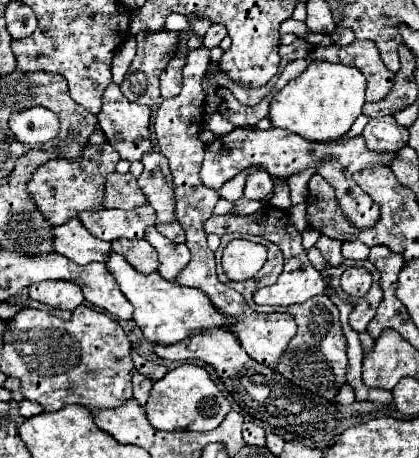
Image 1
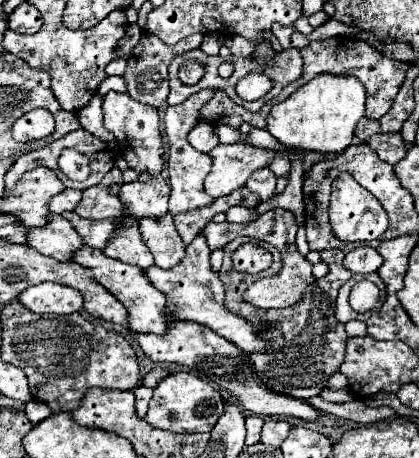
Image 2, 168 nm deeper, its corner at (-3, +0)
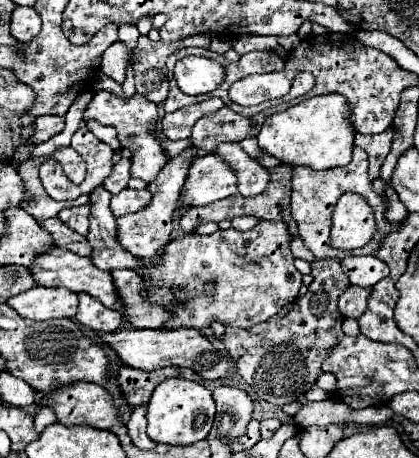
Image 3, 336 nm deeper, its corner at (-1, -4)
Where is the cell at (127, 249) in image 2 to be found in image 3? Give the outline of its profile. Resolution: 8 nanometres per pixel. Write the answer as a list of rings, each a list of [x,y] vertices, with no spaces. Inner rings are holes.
[[[99,186],[91,194],[91,228],[87,234],[89,244],[93,246],[91,260],[101,270],[115,268],[141,268],[143,260],[125,252],[117,240],[117,218],[109,208],[111,194]]]

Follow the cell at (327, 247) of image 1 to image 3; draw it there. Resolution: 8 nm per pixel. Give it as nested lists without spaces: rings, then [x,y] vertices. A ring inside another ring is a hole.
[[[337,258],[315,260],[311,264],[315,278],[309,284],[307,296],[285,304],[285,308],[281,308],[273,320],[265,320],[265,324],[255,324],[247,330],[225,326],[223,344],[235,360],[243,380],[261,400],[283,406],[315,388],[315,380],[321,374],[321,364],[343,336],[343,316],[337,310],[337,298],[349,286],[349,278],[341,270],[339,262],[341,260]]]

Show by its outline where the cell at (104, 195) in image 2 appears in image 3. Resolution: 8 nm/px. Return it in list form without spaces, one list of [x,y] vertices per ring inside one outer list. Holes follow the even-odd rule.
[[[89,204],[61,210],[59,212],[59,220],[69,224],[75,232],[87,236],[87,232],[89,232]]]

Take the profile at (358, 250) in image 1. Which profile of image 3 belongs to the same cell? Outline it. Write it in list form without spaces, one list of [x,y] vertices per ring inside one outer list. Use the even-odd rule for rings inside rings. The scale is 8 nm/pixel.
[[[347,256],[341,260],[341,266],[351,284],[357,286],[375,286],[389,274],[389,266],[377,256]]]

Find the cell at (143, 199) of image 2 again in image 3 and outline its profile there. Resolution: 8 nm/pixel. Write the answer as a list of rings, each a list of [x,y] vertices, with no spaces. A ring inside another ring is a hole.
[[[123,188],[119,194],[111,196],[111,210],[113,210],[113,214],[119,218],[119,216],[125,216],[125,214],[137,212],[137,210],[141,210],[141,208],[147,208],[151,198],[153,198],[153,196],[151,196],[149,188],[143,188],[143,190]]]

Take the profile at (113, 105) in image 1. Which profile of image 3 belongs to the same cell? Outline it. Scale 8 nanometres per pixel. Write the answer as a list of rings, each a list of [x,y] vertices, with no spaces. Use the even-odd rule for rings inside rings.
[[[97,92],[87,106],[83,120],[85,122],[97,120],[97,122],[113,126],[117,130],[120,145],[123,148],[129,148],[133,154],[131,156],[131,176],[133,178],[141,178],[147,184],[151,184],[157,178],[157,174],[161,172],[161,168],[167,164],[165,150],[161,148],[157,134],[151,130],[157,124],[157,106],[153,102],[149,102],[145,96],[135,94],[129,100],[123,100],[109,92]]]

